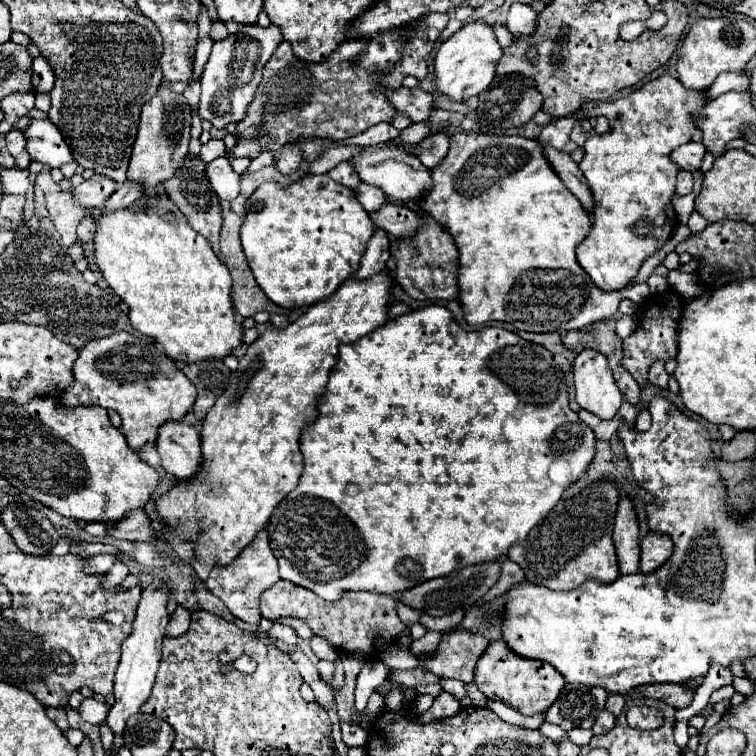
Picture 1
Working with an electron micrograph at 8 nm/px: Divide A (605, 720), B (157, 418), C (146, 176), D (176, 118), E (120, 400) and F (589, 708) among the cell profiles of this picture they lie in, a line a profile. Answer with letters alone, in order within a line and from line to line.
A
B E
C D
F

